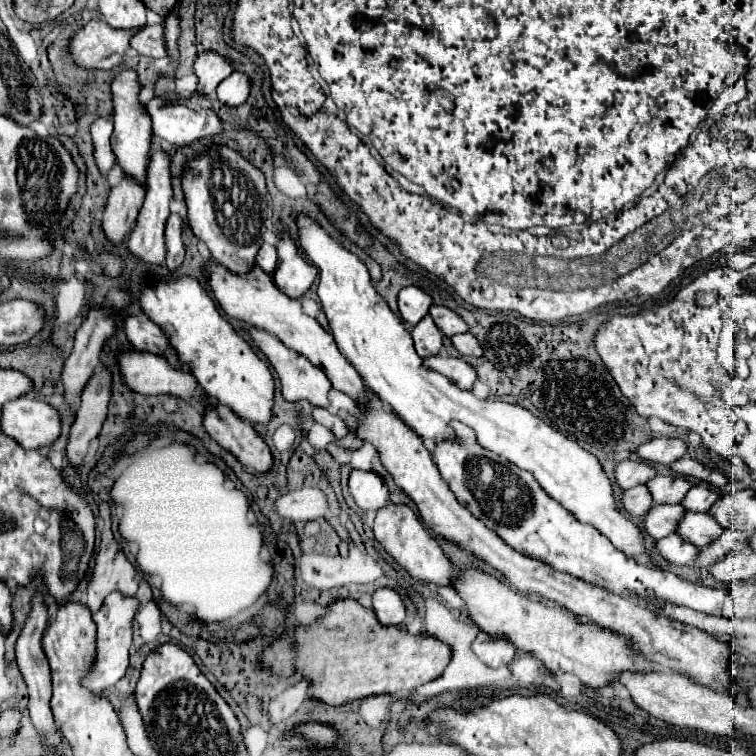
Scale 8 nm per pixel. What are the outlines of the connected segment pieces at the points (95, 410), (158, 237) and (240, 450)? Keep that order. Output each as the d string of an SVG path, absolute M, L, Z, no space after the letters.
M102 368L86 384L82 392L82 402L70 428L66 458L72 466L80 466L84 462L90 442L98 436L104 424L108 402L110 402L110 372Z
M152 134L152 146L150 146L150 162L146 166L146 200L138 212L134 230L128 238L128 248L134 256L142 258L148 264L162 264L166 256L166 244L164 244L164 224L170 214L170 200L172 200L172 174L170 174L170 154L162 148L158 138Z
M218 404L218 410L206 410L204 428L210 438L232 452L248 472L266 474L272 470L272 454L266 442L254 432L250 422L242 422L230 408Z

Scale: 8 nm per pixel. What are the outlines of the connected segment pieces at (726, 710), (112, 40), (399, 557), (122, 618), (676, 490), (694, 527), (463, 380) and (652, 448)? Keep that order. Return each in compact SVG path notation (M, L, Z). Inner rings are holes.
M620 672L618 680L628 688L634 704L638 704L648 714L674 724L708 734L728 736L732 734L732 718L736 712L734 700L726 692L714 692L710 688L690 682L690 678L674 672Z
M90 20L72 36L68 54L72 62L86 70L112 70L124 62L132 32L114 30L102 20Z
M388 504L382 510L378 510L374 518L374 538L394 558L394 562L402 566L418 582L436 584L436 586L452 586L454 580L458 578L458 572L452 568L448 556L442 552L438 542L424 530L416 512L408 506Z
M118 592L106 596L102 608L92 616L96 622L96 656L88 670L88 674L80 680L82 686L86 686L92 694L100 694L102 690L114 686L124 672L128 670L128 650L132 644L132 620L138 612L138 600L136 598L122 598Z
M654 476L644 484L654 504L678 504L690 484L682 476Z
M684 512L684 516L678 520L676 534L686 542L702 548L708 546L718 534L722 534L722 526L714 526L714 522L706 518L706 514Z
M436 354L436 356L424 358L424 366L430 370L438 370L440 374L444 374L450 382L454 382L462 390L470 390L472 384L476 382L474 368L468 362L464 362L462 358Z
M654 438L650 442L644 442L636 456L646 460L648 464L672 464L686 456L686 444L678 438Z

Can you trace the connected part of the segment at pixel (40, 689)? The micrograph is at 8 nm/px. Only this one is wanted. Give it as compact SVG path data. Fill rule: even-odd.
M36 594L32 598L32 608L30 614L24 622L24 628L18 636L16 642L16 662L20 666L20 672L24 676L24 682L28 686L28 694L30 694L30 702L28 702L28 710L30 710L30 718L34 722L34 726L40 730L44 742L48 746L56 746L60 742L60 734L54 728L54 718L52 718L52 710L50 710L50 698L52 698L52 686L50 686L50 666L46 662L46 656L42 652L42 634L48 626L48 606L44 604L44 598L40 594Z

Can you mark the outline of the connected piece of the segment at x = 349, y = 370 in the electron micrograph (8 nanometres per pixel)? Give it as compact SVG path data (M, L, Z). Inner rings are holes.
M208 262L206 270L210 274L210 286L212 292L220 304L220 308L236 320L246 322L248 326L254 328L262 328L266 332L272 332L274 336L278 336L288 348L300 352L302 356L306 356L314 366L318 366L320 370L324 370L328 374L328 380L332 382L332 388L342 390L344 394L348 394L356 404L368 404L366 402L366 388L362 378L358 376L358 372L354 370L354 366L342 356L342 352L338 350L334 338L310 316L306 316L302 312L302 306L298 300L290 300L286 294L282 294L274 282L270 280L268 274L264 274L262 270L254 268L250 274L246 274L244 278L238 274L230 274L230 270L222 270L222 266L218 266L218 262Z

